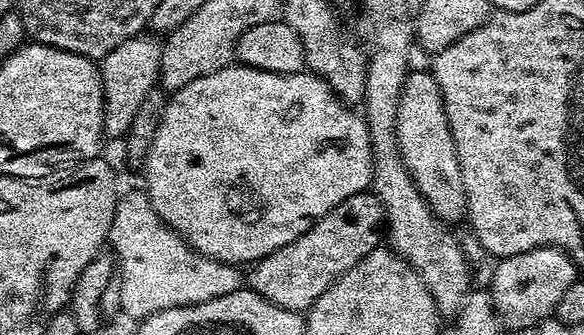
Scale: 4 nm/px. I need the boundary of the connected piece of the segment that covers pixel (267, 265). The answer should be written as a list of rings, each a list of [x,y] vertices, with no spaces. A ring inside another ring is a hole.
[[[376,194],[351,196],[331,208],[331,212],[307,228],[303,236],[252,263],[250,270],[253,271],[247,274],[248,289],[284,310],[307,312],[336,278],[382,245],[384,226],[385,209]]]

